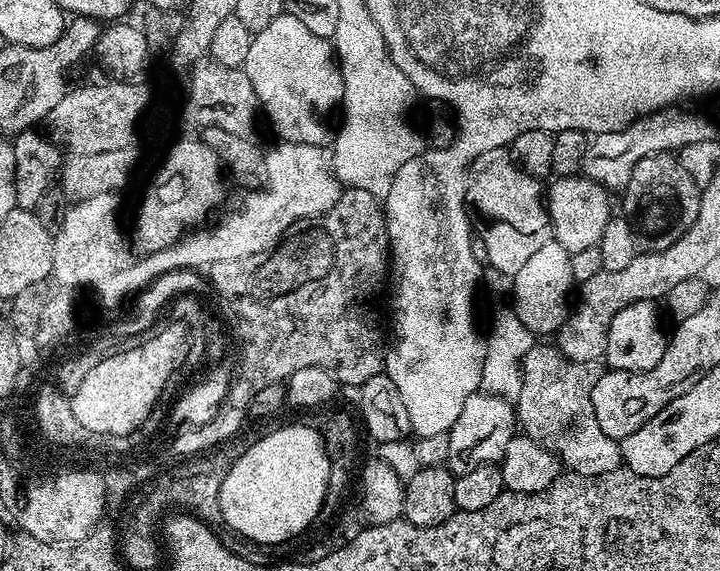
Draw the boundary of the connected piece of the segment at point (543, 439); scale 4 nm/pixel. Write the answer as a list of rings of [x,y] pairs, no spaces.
[[[534,346],[522,361],[522,390],[515,405],[519,427],[576,476],[601,476],[622,464],[619,443],[602,434],[594,418],[592,395],[601,371],[599,363],[568,360],[552,346]]]

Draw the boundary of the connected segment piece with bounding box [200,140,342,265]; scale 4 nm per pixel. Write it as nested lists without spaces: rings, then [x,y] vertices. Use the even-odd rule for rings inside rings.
[[[289,140],[276,142],[272,149],[269,147],[265,151],[262,176],[268,179],[268,185],[256,190],[256,200],[252,200],[252,204],[239,205],[238,210],[244,216],[238,210],[233,211],[236,220],[225,219],[224,232],[220,232],[216,240],[202,242],[202,258],[208,259],[212,265],[246,258],[244,252],[251,256],[267,253],[297,222],[315,218],[334,206],[342,191],[342,185],[336,179],[336,170],[332,167],[331,151],[319,144]],[[232,244],[236,244],[236,252],[232,252]]]

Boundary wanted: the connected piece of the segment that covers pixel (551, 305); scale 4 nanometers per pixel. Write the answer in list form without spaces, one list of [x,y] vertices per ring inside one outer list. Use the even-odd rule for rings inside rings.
[[[550,239],[546,242],[546,246],[540,247],[530,259],[522,266],[522,270],[518,270],[515,276],[510,280],[510,296],[514,301],[514,307],[518,318],[522,321],[527,328],[534,334],[540,332],[549,332],[555,334],[560,331],[566,319],[566,313],[570,308],[570,300],[568,304],[568,291],[574,288],[574,281],[572,279],[572,271],[570,270],[570,258],[572,253],[565,250],[561,244],[555,240]]]

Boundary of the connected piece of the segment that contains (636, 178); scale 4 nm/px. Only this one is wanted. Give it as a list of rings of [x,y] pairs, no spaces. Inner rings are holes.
[[[667,152],[647,156],[638,162],[638,166],[634,166],[630,174],[630,182],[622,192],[623,211],[641,233],[649,232],[652,236],[664,236],[667,232],[681,234],[698,216],[701,185],[688,171],[687,163],[676,158]]]

